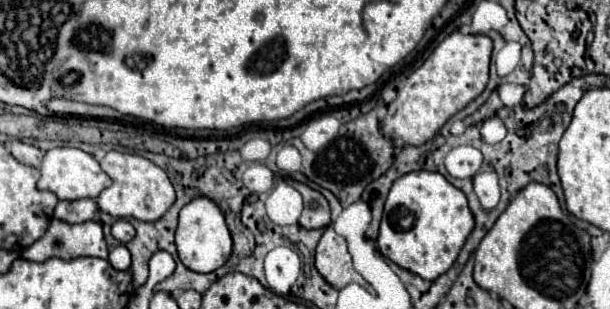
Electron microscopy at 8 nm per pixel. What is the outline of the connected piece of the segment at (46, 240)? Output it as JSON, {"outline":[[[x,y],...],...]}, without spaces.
{"outline":[[[55,217],[49,221],[45,235],[19,253],[19,257],[27,261],[47,261],[51,257],[65,261],[71,261],[73,257],[107,259],[107,255],[101,223],[85,221],[73,225],[67,221],[57,221]]]}

